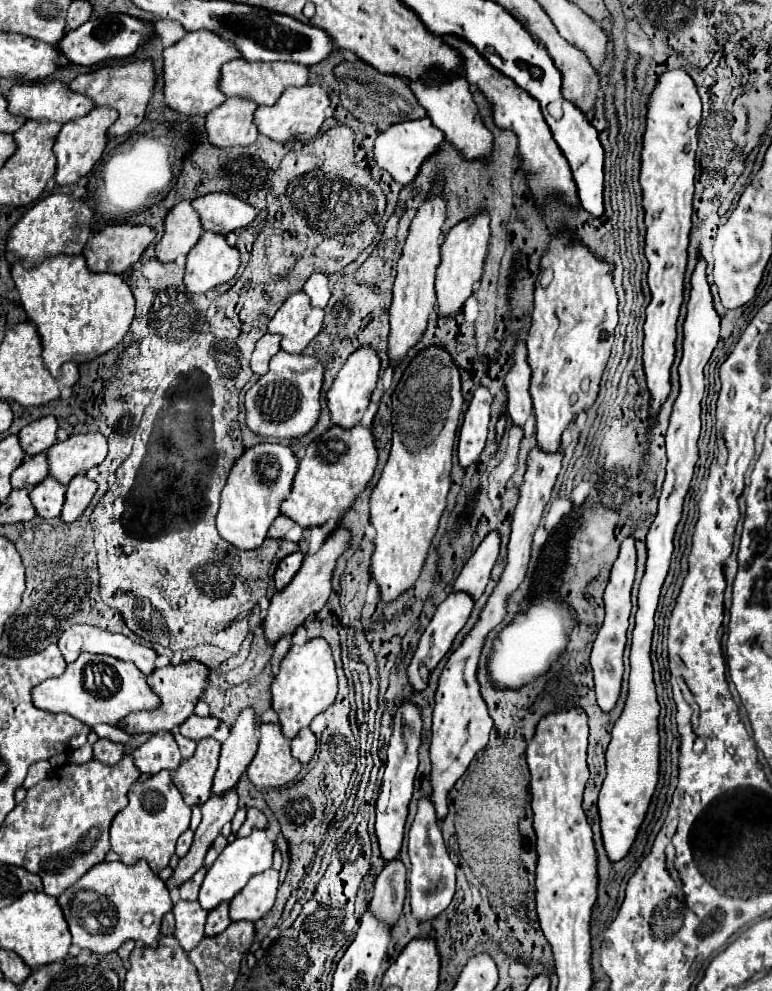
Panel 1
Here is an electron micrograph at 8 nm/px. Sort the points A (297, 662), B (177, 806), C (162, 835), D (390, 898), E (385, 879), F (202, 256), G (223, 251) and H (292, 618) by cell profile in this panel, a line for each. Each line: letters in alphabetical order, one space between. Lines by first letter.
A
B C
D E
F G
H

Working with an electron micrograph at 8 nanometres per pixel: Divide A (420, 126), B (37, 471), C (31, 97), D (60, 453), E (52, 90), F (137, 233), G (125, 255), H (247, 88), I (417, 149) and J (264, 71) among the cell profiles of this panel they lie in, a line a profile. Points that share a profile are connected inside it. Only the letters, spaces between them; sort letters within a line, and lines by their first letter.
A I
B
C E
D
F G
H J

